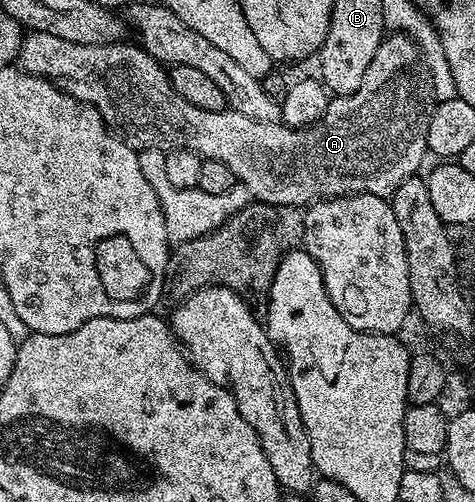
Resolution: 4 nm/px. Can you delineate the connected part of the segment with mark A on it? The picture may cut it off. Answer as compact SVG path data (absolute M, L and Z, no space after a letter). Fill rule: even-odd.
M30 32L22 39L22 49L18 51L16 59L17 65L21 69L27 70L32 76L37 78L46 78L56 88L63 90L65 94L70 94L76 100L88 103L92 108L96 108L96 112L100 112L102 121L110 127L111 131L117 132L122 141L126 142L134 150L191 150L196 152L198 157L211 158L212 160L220 160L224 164L228 164L228 168L232 168L232 176L241 185L246 187L250 193L251 199L267 202L273 206L296 206L306 208L311 203L323 201L327 198L347 198L353 194L371 194L372 196L380 196L389 200L396 192L396 188L400 188L406 182L407 178L413 178L419 173L418 169L422 166L422 157L427 157L427 148L422 144L422 138L428 140L428 124L430 123L430 115L428 113L428 105L422 98L418 98L422 93L427 93L428 82L425 77L418 75L418 66L420 70L420 51L418 45L406 34L390 32L385 35L380 44L380 48L376 48L376 56L372 56L372 64L368 64L368 72L364 72L364 80L360 84L360 88L351 94L343 94L341 96L331 97L328 108L322 112L322 117L317 122L310 123L305 128L295 128L288 126L282 122L276 124L260 124L256 120L248 120L248 116L240 116L240 112L232 109L224 109L222 111L209 111L205 108L198 108L194 104L190 104L179 96L170 83L170 75L167 67L163 63L157 62L147 50L143 50L137 44L126 46L125 41L114 43L112 46L93 46L92 44L76 44L72 40L60 40L60 36L52 36L48 32Z

